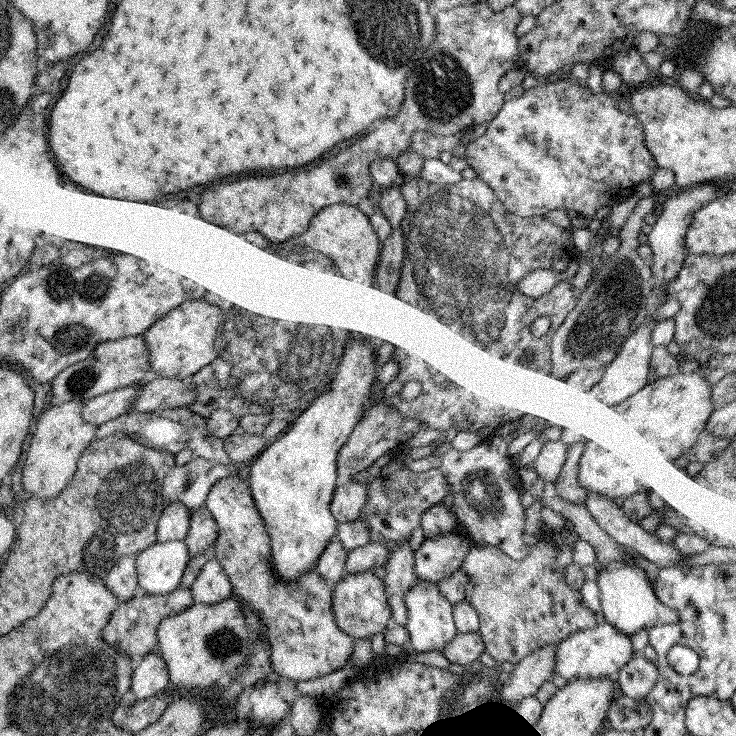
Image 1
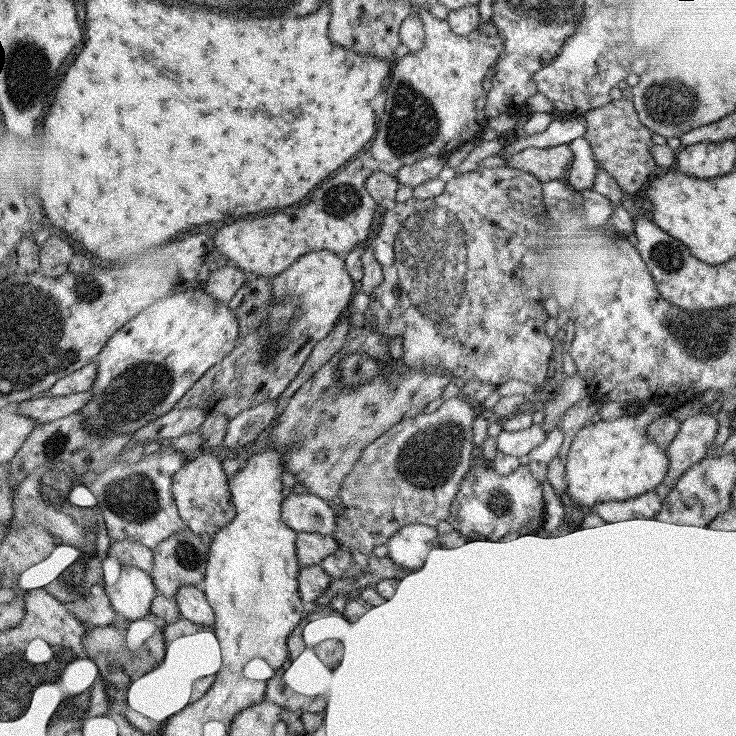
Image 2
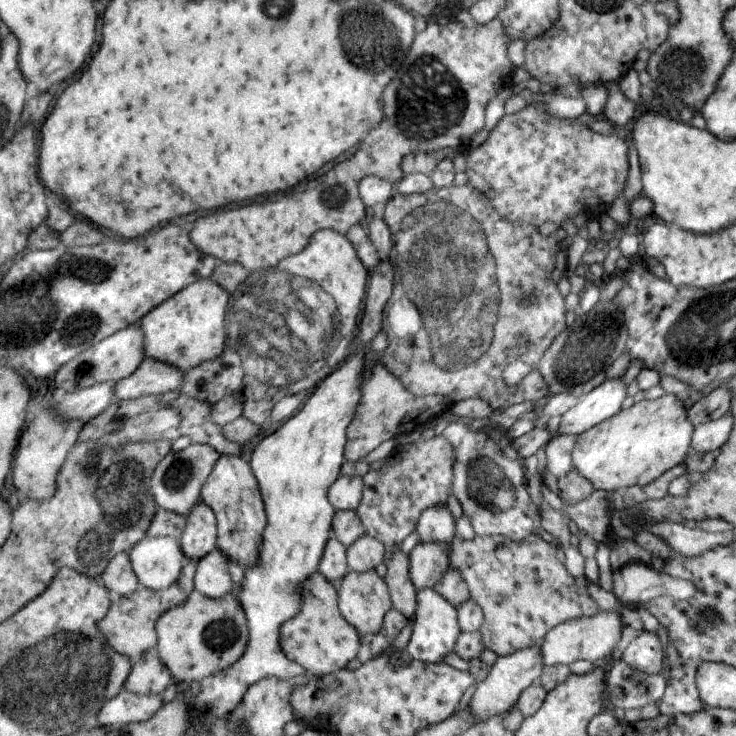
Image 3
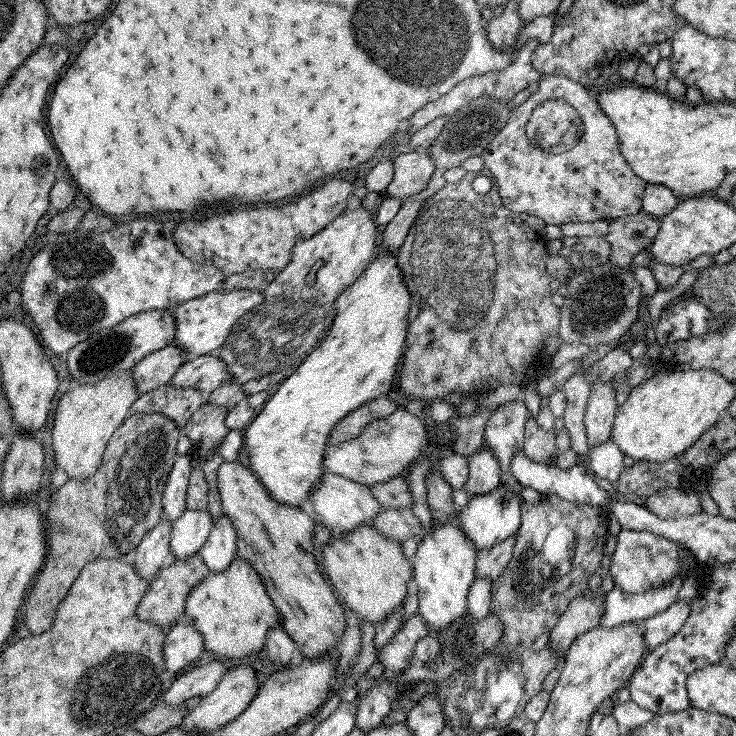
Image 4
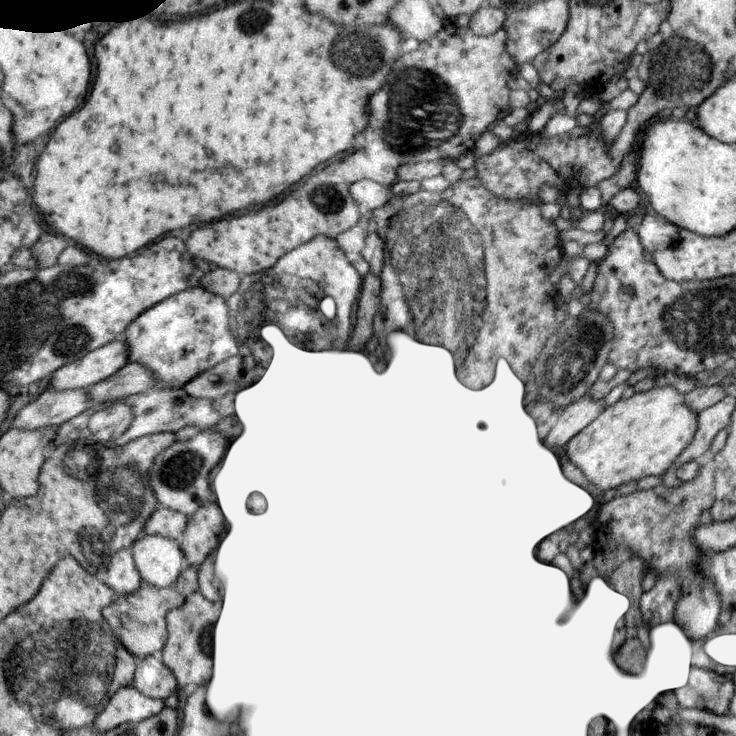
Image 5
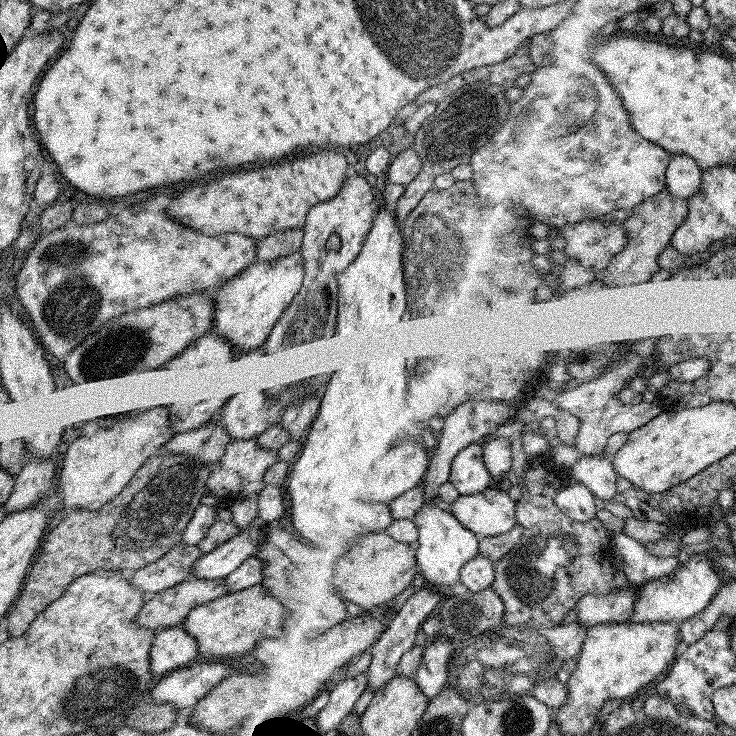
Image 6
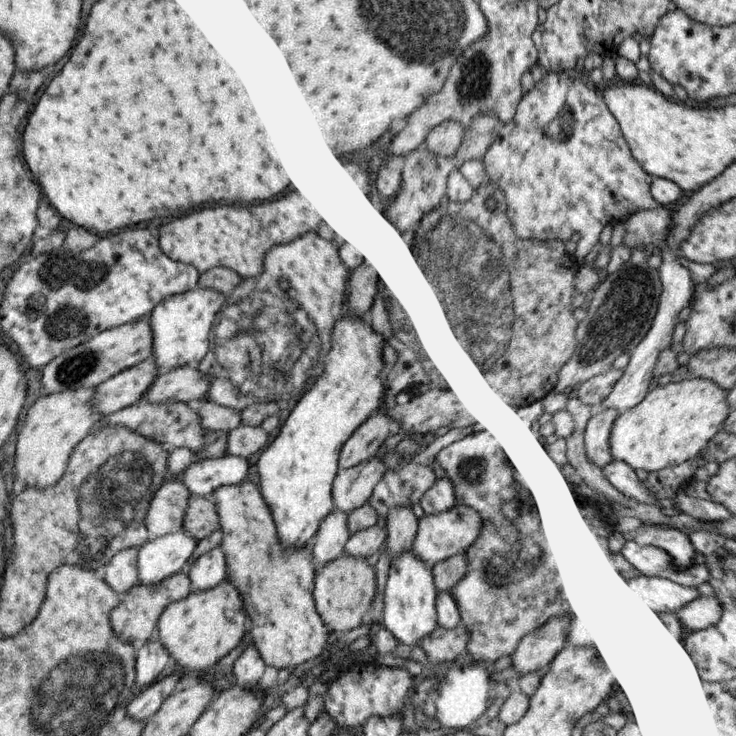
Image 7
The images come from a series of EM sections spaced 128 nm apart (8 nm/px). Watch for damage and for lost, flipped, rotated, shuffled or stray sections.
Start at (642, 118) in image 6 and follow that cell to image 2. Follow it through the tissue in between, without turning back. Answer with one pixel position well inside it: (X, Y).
(719, 216)

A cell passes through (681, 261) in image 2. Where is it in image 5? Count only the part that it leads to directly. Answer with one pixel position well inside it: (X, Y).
(683, 256)

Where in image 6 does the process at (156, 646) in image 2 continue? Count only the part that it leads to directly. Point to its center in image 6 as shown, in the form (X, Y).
(168, 611)

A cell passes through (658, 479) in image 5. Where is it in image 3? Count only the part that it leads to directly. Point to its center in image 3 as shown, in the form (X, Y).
(708, 438)

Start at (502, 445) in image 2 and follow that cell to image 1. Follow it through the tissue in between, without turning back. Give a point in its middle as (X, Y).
(628, 375)

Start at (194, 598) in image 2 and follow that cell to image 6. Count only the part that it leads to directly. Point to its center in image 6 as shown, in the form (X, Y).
(250, 574)

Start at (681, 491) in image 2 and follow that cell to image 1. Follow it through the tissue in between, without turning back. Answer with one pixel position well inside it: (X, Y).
(734, 483)

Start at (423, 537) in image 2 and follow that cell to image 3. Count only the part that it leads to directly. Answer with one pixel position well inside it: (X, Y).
(437, 526)

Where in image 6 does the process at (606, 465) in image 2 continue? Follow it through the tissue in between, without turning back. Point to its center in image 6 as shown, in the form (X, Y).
(664, 453)

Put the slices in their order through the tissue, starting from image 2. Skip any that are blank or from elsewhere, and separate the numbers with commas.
2, 5, 3, 1, 7, 4, 6

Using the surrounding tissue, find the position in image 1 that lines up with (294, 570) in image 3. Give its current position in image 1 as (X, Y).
(287, 585)

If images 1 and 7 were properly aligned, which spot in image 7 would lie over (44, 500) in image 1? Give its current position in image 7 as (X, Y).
(23, 502)

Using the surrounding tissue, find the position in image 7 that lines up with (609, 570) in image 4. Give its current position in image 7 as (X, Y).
(639, 556)

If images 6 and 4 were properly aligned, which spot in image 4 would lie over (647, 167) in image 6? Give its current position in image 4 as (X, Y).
(627, 187)

